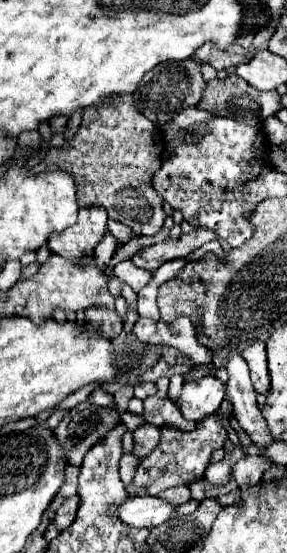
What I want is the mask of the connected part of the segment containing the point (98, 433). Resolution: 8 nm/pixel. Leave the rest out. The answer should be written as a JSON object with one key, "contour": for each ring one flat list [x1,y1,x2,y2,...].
{"contour":[[123,386,115,392,115,408,103,408,103,406,95,406,91,402,79,404,71,410,71,420,67,424,67,418,55,428,55,436,59,438,69,464,73,466,81,466,87,450,91,450,99,440,103,440,103,436,107,436,107,432,111,432,113,428,117,428,121,424,121,414,127,412,127,402,133,398,133,388,131,386]]}

